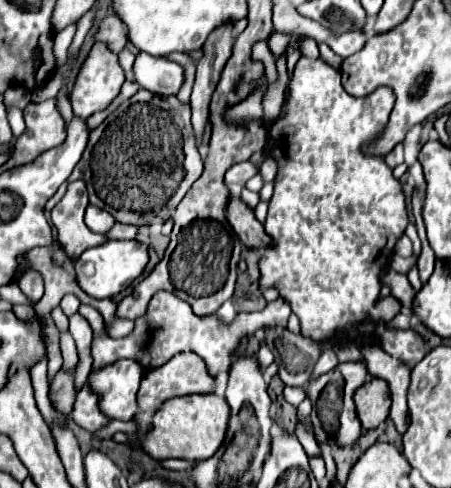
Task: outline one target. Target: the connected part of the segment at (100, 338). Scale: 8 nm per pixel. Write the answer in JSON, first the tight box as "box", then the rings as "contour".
{"box":[78,291,292,377],"contour":[[[160,291],[150,301],[148,311],[140,319],[134,321],[134,331],[130,335],[122,337],[122,339],[112,339],[106,333],[104,319],[102,319],[102,315],[94,307],[82,305],[78,309],[78,313],[90,323],[90,327],[94,331],[94,341],[92,341],[94,365],[92,367],[104,367],[104,365],[110,365],[116,359],[130,357],[136,363],[140,363],[140,367],[144,371],[150,371],[150,369],[162,367],[164,363],[168,363],[168,359],[172,359],[178,353],[196,353],[206,363],[208,373],[212,377],[216,377],[220,371],[228,371],[230,369],[234,351],[238,349],[242,337],[258,331],[260,327],[264,329],[266,325],[286,327],[292,309],[288,307],[288,301],[278,297],[276,301],[268,303],[264,311],[258,311],[258,313],[238,313],[234,317],[234,321],[224,323],[216,313],[198,317],[188,303],[184,303],[182,299],[178,299],[176,295],[172,295],[168,291]]]}

